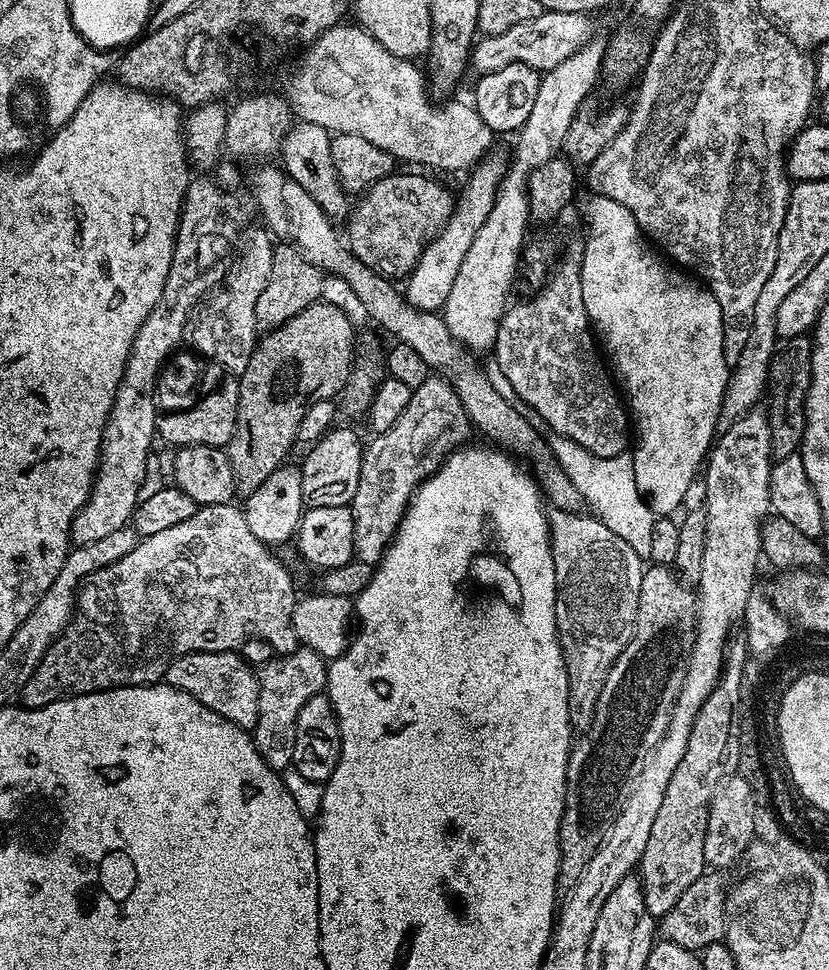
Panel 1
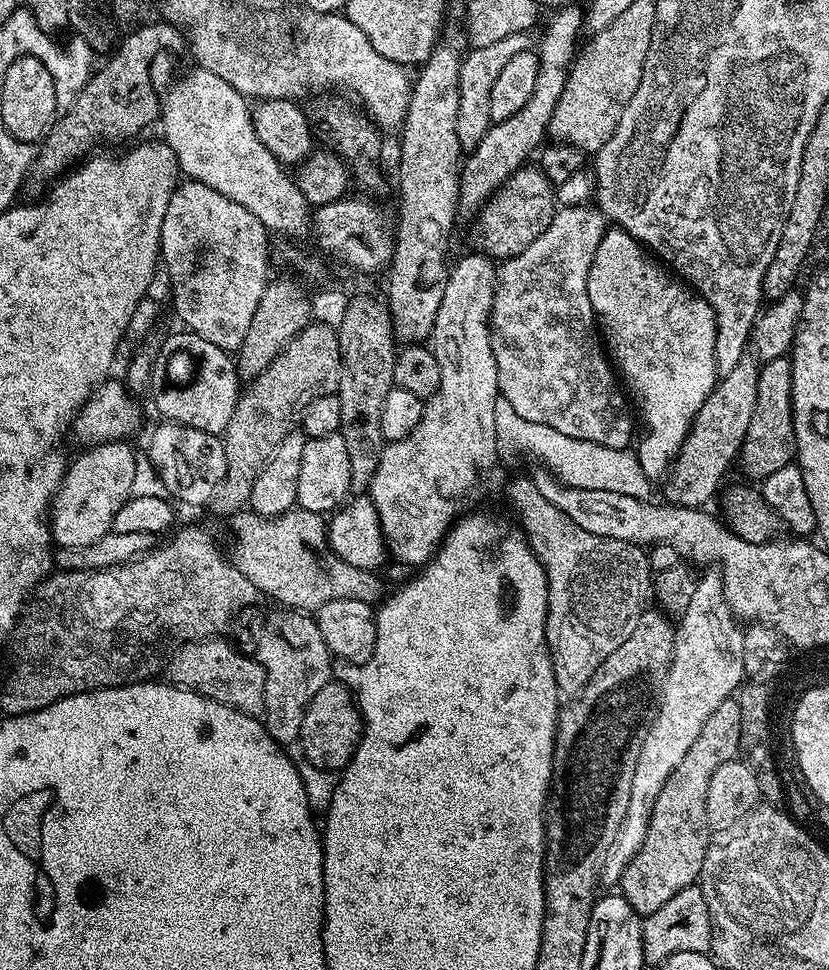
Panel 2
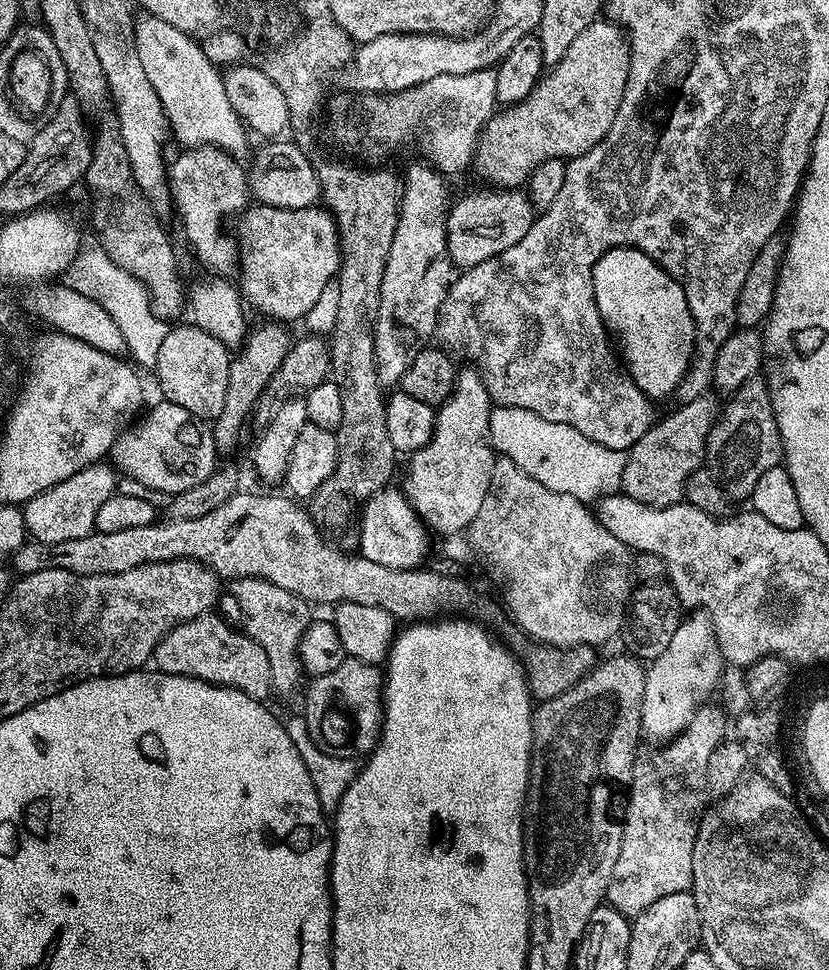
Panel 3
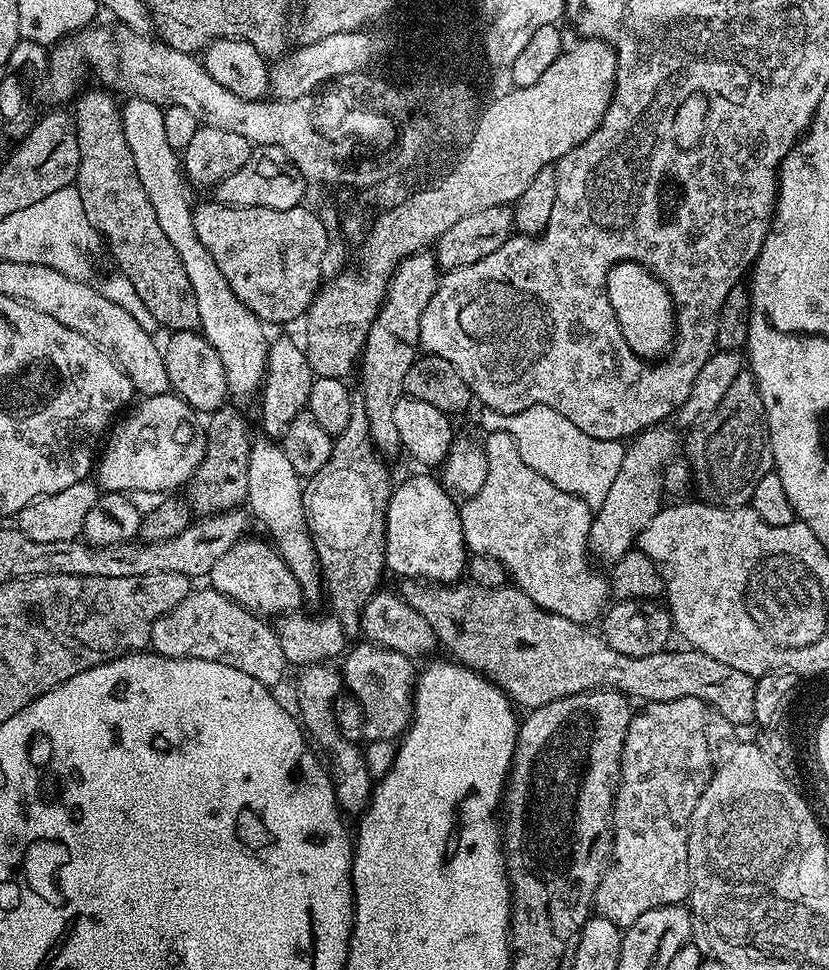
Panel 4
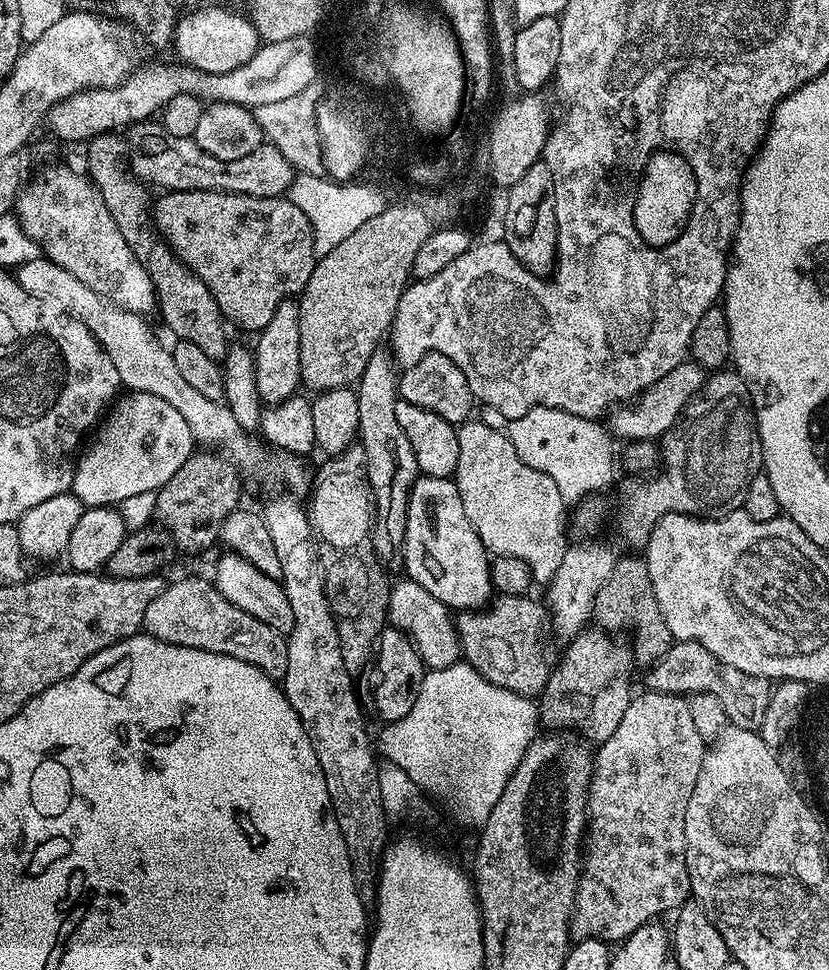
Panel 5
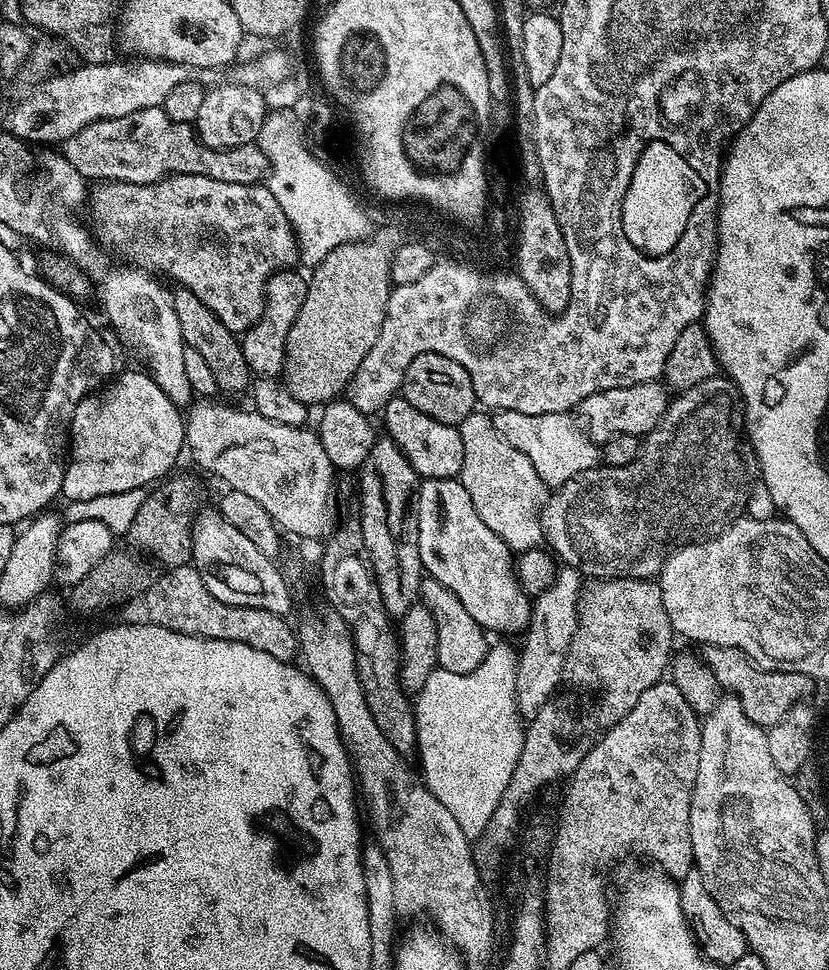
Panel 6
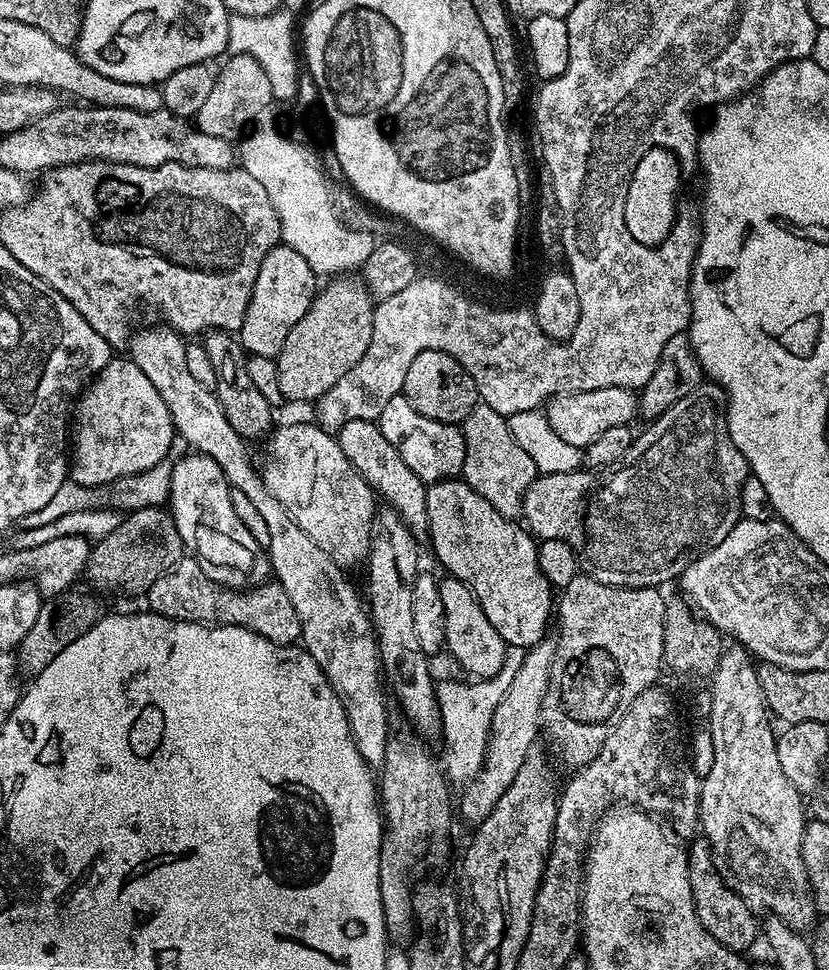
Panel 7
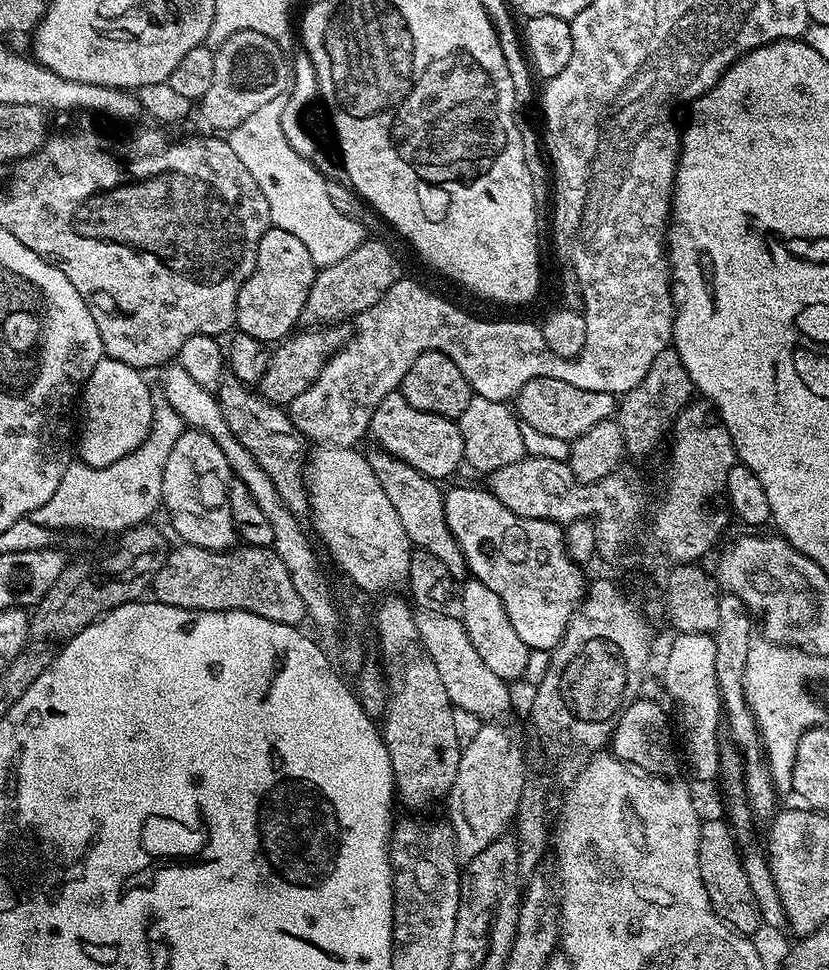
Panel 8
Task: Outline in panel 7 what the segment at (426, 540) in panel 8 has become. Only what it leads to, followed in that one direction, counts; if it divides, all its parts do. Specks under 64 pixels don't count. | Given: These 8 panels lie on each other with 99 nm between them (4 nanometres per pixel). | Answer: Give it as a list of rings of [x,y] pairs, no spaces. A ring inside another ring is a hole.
[[[351,420],[346,422],[346,426],[339,428],[335,438],[354,470],[362,476],[387,507],[394,509],[400,515],[402,522],[412,531],[413,536],[427,537],[426,494],[428,489],[424,481],[418,478],[418,474],[414,474],[414,470],[410,470],[410,466],[402,462],[398,450],[394,450],[390,442],[386,442],[386,434],[382,434],[379,423],[374,420]]]

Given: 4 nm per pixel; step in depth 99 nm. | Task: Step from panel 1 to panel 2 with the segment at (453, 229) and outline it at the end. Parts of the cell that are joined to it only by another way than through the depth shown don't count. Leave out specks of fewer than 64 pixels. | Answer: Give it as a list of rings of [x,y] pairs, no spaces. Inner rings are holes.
[[[583,7],[557,8],[551,13],[548,25],[544,28],[544,37],[540,40],[538,55],[540,69],[534,85],[534,94],[526,101],[526,106],[518,110],[518,114],[505,120],[489,123],[486,134],[463,157],[460,170],[460,203],[469,214],[475,213],[480,205],[485,204],[523,164],[529,163],[528,156],[537,151],[545,143],[548,123],[554,114],[554,106],[558,106],[558,98],[562,98],[562,90],[568,81],[568,70],[578,50],[576,39],[586,28],[586,12]]]

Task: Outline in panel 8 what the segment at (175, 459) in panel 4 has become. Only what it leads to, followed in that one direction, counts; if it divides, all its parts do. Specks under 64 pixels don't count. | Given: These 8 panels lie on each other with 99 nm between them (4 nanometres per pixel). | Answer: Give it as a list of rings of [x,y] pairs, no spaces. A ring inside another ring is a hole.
[[[104,357],[91,371],[90,378],[81,389],[78,424],[78,448],[81,463],[101,468],[132,453],[147,438],[152,428],[155,399],[139,369]]]

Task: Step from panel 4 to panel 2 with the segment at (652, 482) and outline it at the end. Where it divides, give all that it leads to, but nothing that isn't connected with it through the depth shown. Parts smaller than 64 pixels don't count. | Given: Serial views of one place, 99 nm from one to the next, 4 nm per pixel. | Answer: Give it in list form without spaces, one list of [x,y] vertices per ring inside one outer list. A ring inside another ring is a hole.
[[[745,354],[742,358],[738,358],[738,366],[734,366],[734,370],[730,370],[730,374],[717,379],[714,390],[706,398],[706,402],[702,402],[702,410],[698,410],[688,437],[682,442],[680,452],[676,455],[675,460],[671,461],[666,473],[666,479],[663,481],[663,484],[665,483],[663,499],[667,503],[674,504],[677,508],[703,509],[707,505],[704,503],[716,491],[718,491],[717,493],[721,491],[720,483],[723,482],[728,467],[731,464],[733,467],[734,461],[739,457],[740,447],[744,444],[744,438],[750,426],[750,418],[754,418],[761,367],[761,361],[757,360],[755,356]]]

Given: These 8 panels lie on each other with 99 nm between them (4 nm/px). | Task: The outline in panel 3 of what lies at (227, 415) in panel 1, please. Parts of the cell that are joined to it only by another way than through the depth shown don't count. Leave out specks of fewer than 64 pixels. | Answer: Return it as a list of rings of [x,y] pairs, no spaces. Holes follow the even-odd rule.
[[[187,323],[169,327],[159,347],[154,375],[164,395],[161,397],[167,403],[182,406],[182,410],[190,410],[190,414],[201,422],[212,422],[226,406],[226,388],[230,383],[233,357],[229,348],[218,342],[214,334],[196,327],[195,323]]]

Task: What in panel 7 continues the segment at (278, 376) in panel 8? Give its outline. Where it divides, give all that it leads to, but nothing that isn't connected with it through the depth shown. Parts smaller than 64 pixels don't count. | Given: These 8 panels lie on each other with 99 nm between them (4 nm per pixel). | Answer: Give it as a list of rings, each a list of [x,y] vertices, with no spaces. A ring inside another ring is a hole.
[[[341,274],[335,278],[329,279],[328,284],[319,289],[316,297],[312,300],[310,310],[306,310],[306,314],[302,314],[302,318],[298,322],[294,322],[294,330],[290,330],[290,334],[286,334],[286,342],[282,346],[279,356],[275,357],[276,365],[280,371],[280,389],[284,395],[285,401],[291,400],[312,400],[311,402],[319,401],[322,394],[326,394],[326,390],[330,390],[330,386],[334,386],[334,382],[338,382],[338,378],[342,378],[342,374],[346,374],[346,370],[350,370],[354,365],[366,354],[366,346],[370,346],[370,334],[374,330],[374,297],[368,291],[368,287],[364,285],[363,279],[357,278],[352,274]]]

